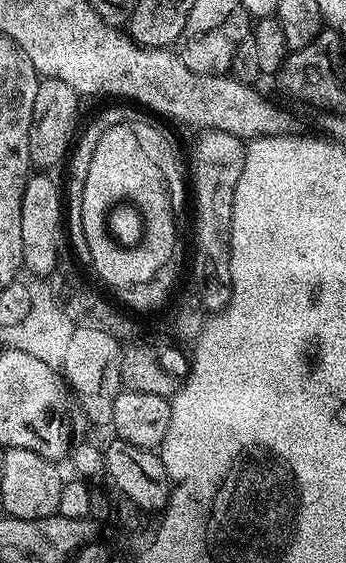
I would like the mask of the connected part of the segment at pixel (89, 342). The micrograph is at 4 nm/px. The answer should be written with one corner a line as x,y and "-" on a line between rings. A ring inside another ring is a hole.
74,327
72,341
68,343
68,352
60,370
69,393
78,397
78,406
83,416
94,426
110,426
116,396
124,389
120,376
121,359
119,339
113,338
108,332
100,332
100,328

